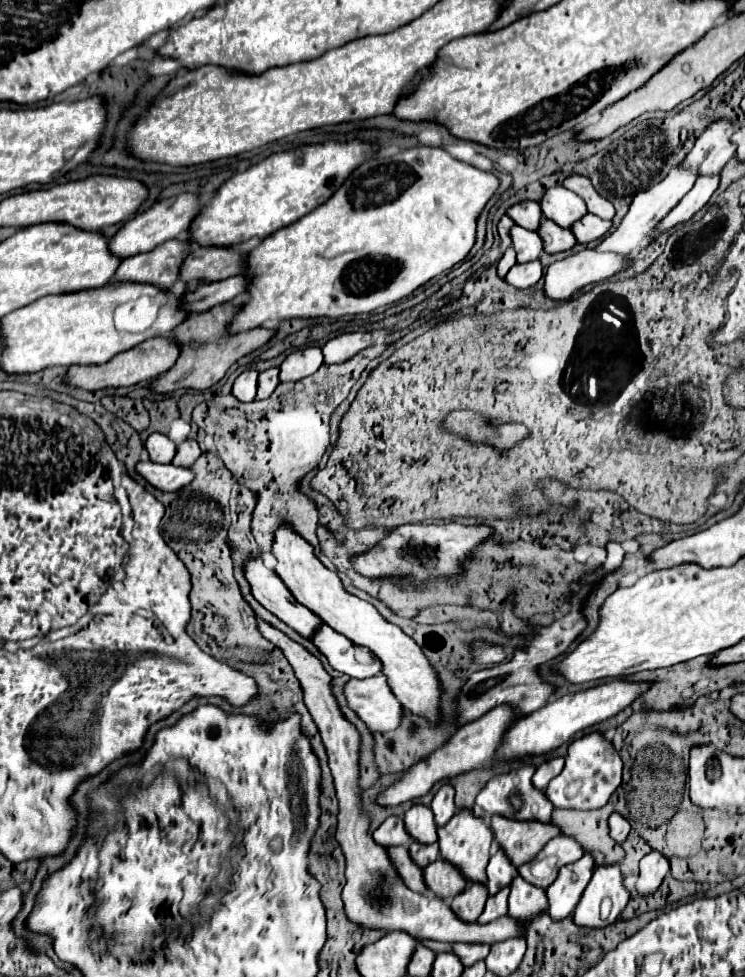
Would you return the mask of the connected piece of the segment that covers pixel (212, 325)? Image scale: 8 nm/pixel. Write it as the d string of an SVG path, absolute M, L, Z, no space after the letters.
M227 302L227 304L215 306L215 308L207 310L207 312L191 314L191 318L185 320L173 332L173 336L181 344L181 356L179 356L179 360L175 362L175 366L169 372L161 374L151 384L151 388L155 392L161 392L161 394L173 392L177 388L207 390L207 388L211 388L213 384L217 384L225 376L225 372L231 368L231 364L235 364L239 358L247 356L249 352L265 346L275 336L273 328L259 326L259 328L253 328L253 330L247 330L247 332L239 332L239 334L231 334L229 332L229 324L231 324L233 316L239 314L239 308L241 308L241 304Z

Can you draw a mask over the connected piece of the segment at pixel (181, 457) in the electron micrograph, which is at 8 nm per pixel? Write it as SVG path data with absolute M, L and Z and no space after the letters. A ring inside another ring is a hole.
M189 438L189 440L185 440L183 444L177 446L177 454L175 454L171 464L175 464L175 466L191 466L191 464L195 464L195 460L199 456L201 456L201 448L199 448L197 440Z

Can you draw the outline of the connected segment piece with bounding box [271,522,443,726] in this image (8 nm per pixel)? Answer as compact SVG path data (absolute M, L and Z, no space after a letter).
M283 522L275 530L271 552L277 558L275 572L283 580L283 584L291 590L295 600L307 606L317 616L321 616L327 626L341 632L351 642L369 648L383 662L383 674L387 676L387 682L395 692L397 700L403 704L403 708L407 708L415 716L425 718L435 726L441 724L439 706L443 686L439 682L439 672L431 668L431 662L427 660L427 656L423 656L423 650L415 644L415 640L411 640L411 636L407 636L399 626L387 622L373 604L349 594L337 572L329 570L315 556L315 548L307 544L307 540L303 540L303 536L299 536L291 528L291 524Z

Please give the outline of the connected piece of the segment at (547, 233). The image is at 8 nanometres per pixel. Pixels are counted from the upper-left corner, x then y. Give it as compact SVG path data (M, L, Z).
M543 220L541 228L537 232L543 240L543 250L547 254L559 254L559 252L567 252L571 250L577 240L573 236L573 232L569 228L559 228L559 224L553 224L551 220Z

